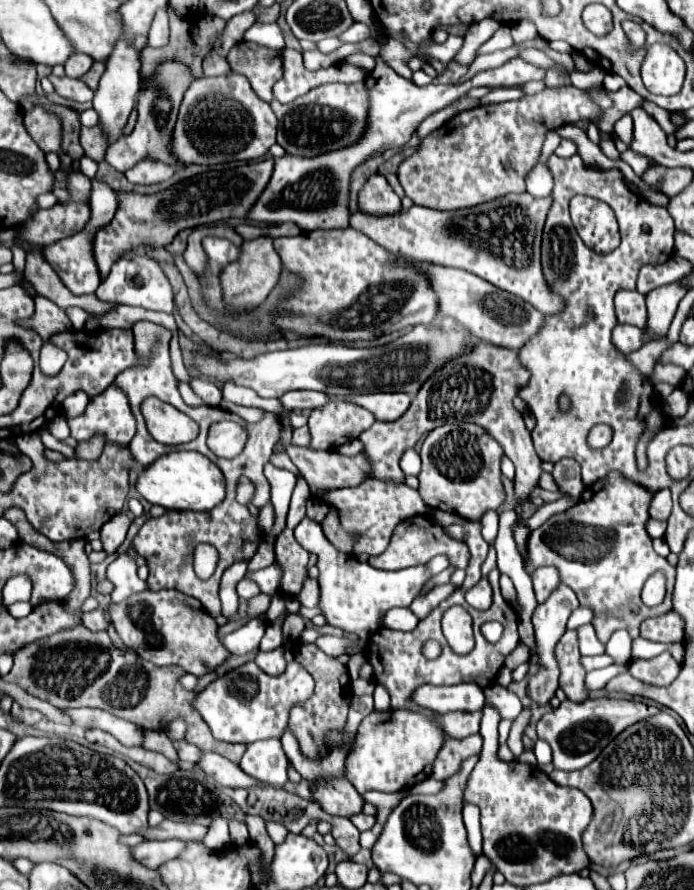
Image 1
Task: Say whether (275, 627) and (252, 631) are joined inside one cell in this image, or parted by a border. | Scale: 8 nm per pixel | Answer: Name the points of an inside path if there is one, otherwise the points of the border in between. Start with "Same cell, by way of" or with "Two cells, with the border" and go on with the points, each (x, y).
Two cells, with the border (258, 651), (261, 640), (265, 635), (265, 630), (267, 630), (268, 623)

